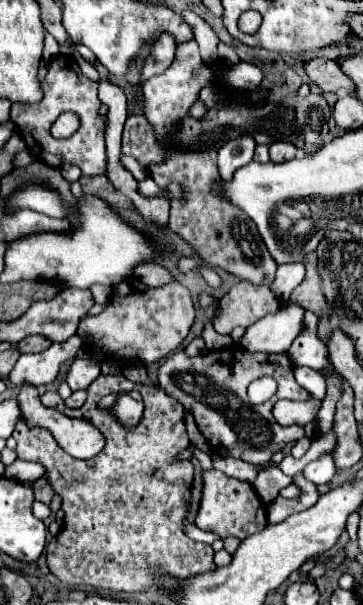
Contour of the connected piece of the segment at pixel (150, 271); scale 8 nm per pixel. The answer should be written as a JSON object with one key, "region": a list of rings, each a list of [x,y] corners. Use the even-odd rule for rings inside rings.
{"region":[[[148,262],[146,266],[136,266],[134,276],[146,286],[166,286],[166,284],[176,282],[176,278],[164,266],[154,264],[154,262]]]}

